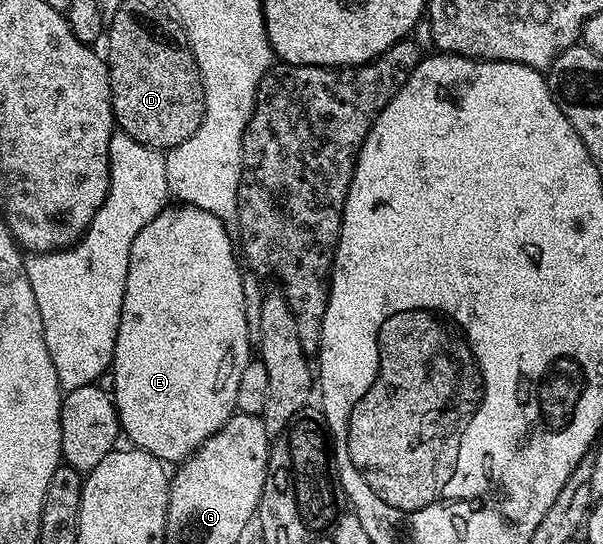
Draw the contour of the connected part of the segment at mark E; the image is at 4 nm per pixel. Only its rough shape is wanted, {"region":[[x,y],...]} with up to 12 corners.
{"region":[[227,222],[136,235],[112,400],[181,463],[234,416],[252,321]]}

